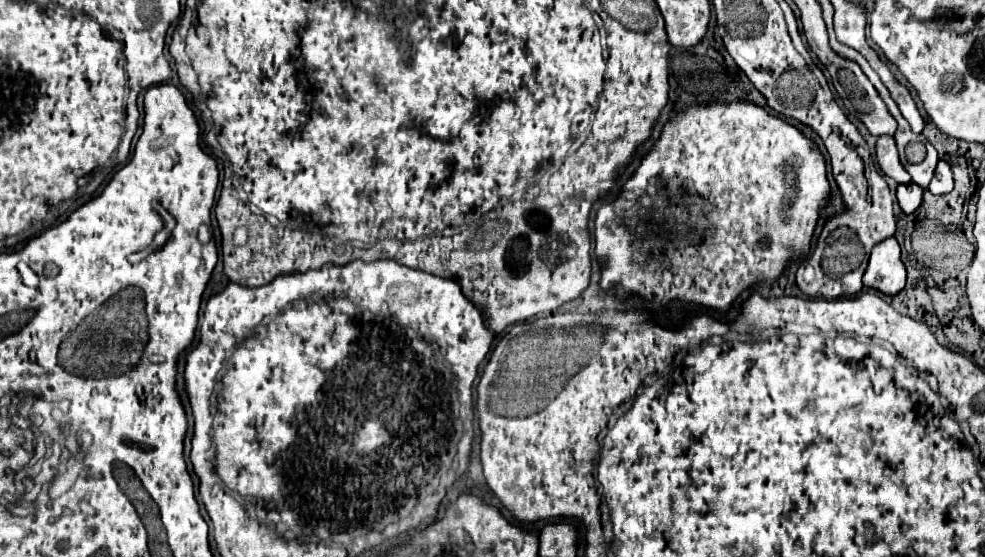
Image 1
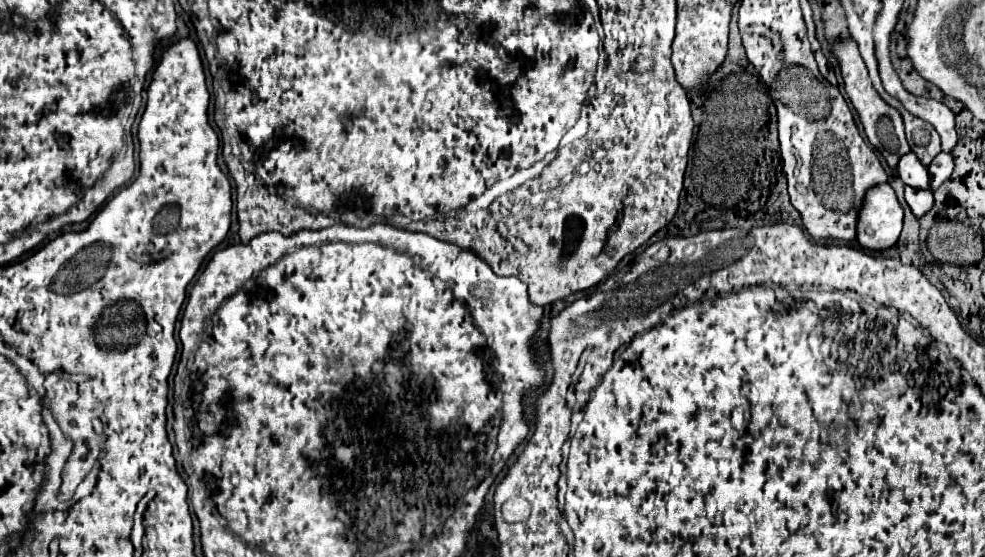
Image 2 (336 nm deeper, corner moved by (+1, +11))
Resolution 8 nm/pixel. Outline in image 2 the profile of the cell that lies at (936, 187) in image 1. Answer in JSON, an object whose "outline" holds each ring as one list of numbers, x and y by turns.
{"outline":[[941,151,941,153,931,161,931,165,927,167,929,179,931,179,931,189,935,191,943,181,947,181,947,179,953,175,953,169,955,169,955,163,953,163,951,153]]}

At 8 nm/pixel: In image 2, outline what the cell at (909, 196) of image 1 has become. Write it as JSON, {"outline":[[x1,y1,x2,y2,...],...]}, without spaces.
{"outline":[[905,185,905,201,911,207,915,217,923,217,933,207,933,191,931,189,913,189]]}

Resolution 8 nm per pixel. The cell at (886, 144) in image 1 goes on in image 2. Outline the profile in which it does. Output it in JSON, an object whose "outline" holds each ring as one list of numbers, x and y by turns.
{"outline":[[913,151,905,153,899,159,897,173,905,185,915,187,915,189,929,189,929,173,927,173,925,165,921,165,921,161,917,159,917,155]]}

